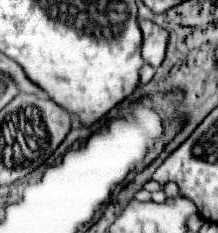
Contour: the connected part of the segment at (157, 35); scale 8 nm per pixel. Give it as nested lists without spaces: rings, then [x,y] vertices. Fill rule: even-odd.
[[[142,20],[140,22],[140,30],[142,30],[142,36],[144,36],[142,58],[152,68],[158,68],[162,64],[162,60],[164,60],[164,54],[166,54],[168,32],[164,28],[160,28],[158,24],[150,22],[150,20]]]

